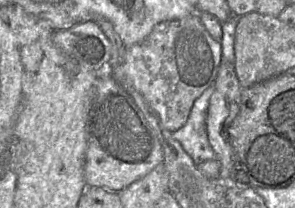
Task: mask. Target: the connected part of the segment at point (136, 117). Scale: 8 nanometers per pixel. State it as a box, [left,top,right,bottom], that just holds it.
[84,73,163,192]

